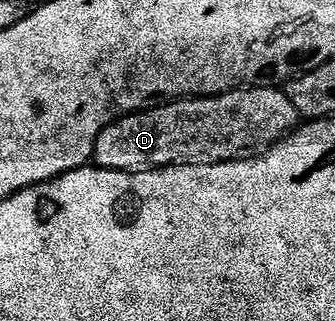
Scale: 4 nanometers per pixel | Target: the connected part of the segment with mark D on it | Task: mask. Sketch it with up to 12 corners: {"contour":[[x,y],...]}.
{"contour":[[278,87],[170,99],[104,127],[127,171],[241,158],[299,125]]}

